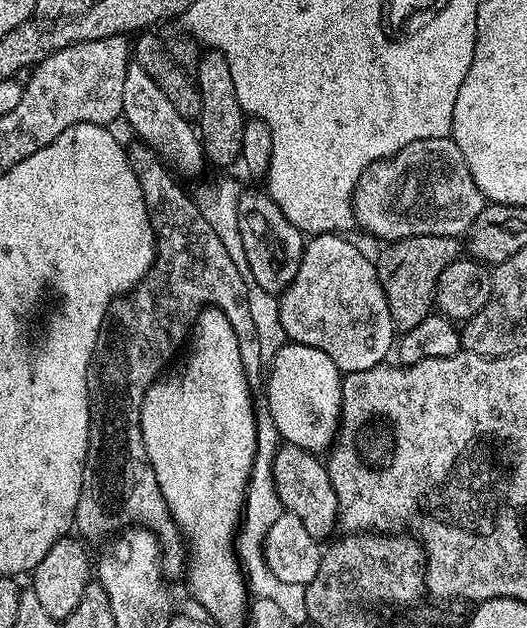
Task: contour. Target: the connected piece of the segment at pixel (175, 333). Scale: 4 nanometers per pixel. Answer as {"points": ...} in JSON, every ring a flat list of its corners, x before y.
{"points":[[135,143,132,146,129,145,128,155,132,170,140,182,140,190,144,194,148,218,152,222,156,245,154,264,132,292,118,297,110,305,110,310,106,313,106,321,98,332,98,343,94,345,94,358,90,362,88,374,90,445,86,451,80,498,74,505,74,522,77,531,83,532,81,533,83,537,106,535,109,537,127,526,147,528,158,540,162,575,171,578,170,576,183,575,188,563,188,544,160,494,160,482,156,482,156,474,149,460,146,459,146,447,142,441,144,394,150,389,155,379,163,375,167,365,179,355,180,349,187,343,195,320,202,313,202,309,207,306,218,308,228,318,238,339,240,358,247,377,254,378,261,368,263,371,264,362,260,358,260,342,256,339,256,326,252,326,252,313,248,311,248,298,251,293,246,289,248,280,243,269,238,268,236,262,232,262,232,258,228,258,228,250,224,250,224,242,220,242,218,235,210,229,208,222,198,211,198,205,192,196,189,196,170,177,171,169,163,163,159,153,147,143]]}

